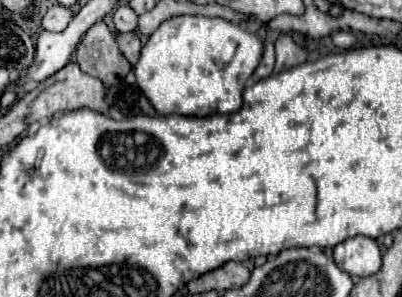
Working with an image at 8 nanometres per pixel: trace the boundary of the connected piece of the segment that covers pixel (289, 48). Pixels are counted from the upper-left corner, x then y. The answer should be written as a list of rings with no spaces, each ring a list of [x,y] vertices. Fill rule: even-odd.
[[[280,35],[278,41],[276,41],[276,63],[274,63],[274,75],[284,71],[284,69],[290,69],[294,65],[300,65],[304,63],[308,57],[308,53],[298,47],[290,35]]]

